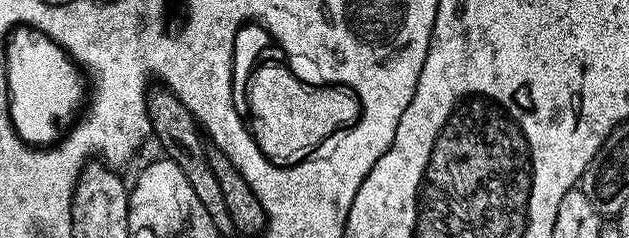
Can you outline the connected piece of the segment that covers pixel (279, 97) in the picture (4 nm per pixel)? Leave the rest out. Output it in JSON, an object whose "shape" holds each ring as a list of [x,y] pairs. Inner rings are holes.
{"shape":[[[263,62],[251,74],[247,88],[249,127],[266,159],[281,168],[290,168],[302,160],[310,160],[315,155],[311,144],[319,144],[331,128],[347,124],[347,120],[355,116],[358,101],[343,96],[343,92],[315,92],[315,88],[303,88],[303,79],[294,76],[285,65]]]}

